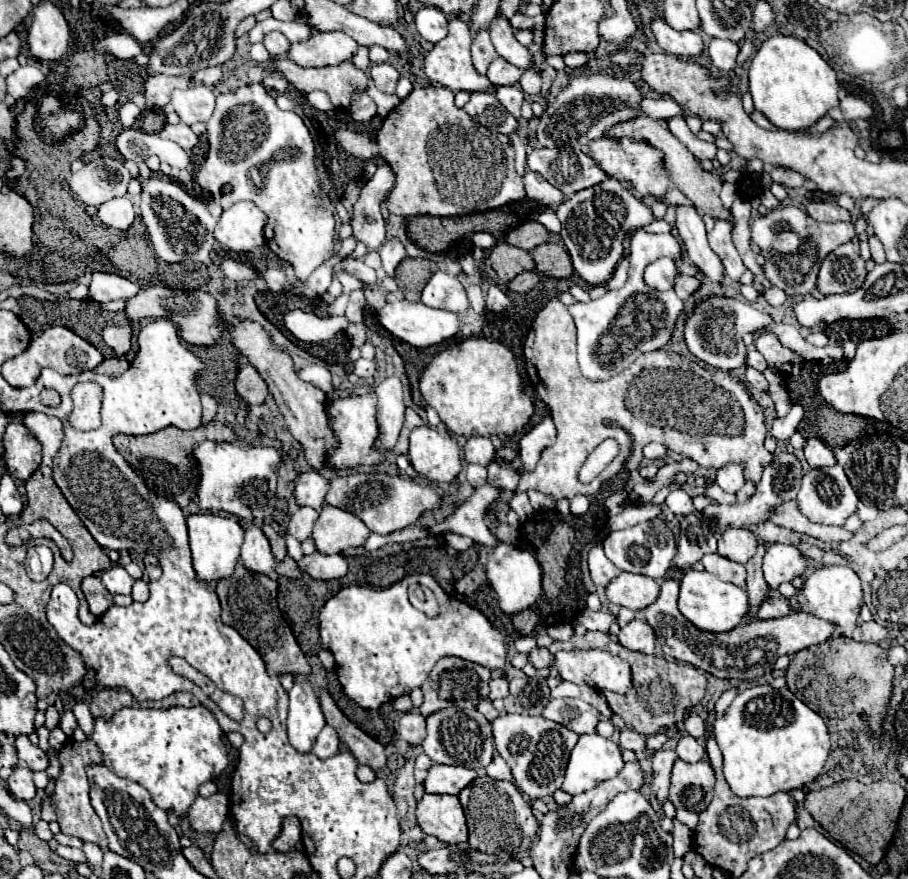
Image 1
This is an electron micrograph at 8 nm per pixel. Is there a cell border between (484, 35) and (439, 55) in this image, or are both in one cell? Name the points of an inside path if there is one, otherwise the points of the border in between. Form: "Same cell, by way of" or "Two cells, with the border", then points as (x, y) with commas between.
Two cells, with the border (474, 32), (471, 45), (472, 62), (474, 63), (474, 68), (476, 68), (476, 70), (480, 74), (485, 75)

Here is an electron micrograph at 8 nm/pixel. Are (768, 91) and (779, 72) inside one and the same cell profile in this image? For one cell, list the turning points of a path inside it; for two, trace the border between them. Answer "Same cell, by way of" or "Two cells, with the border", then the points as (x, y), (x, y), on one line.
Same cell, by way of (782, 86)

